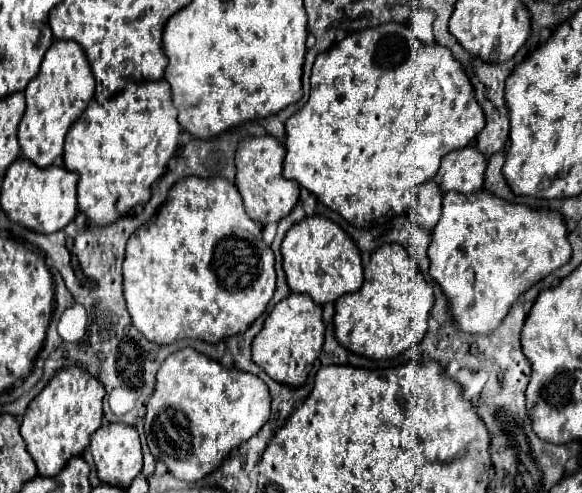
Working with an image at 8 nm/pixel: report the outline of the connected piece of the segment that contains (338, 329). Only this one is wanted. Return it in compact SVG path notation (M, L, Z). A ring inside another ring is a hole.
M383 244L365 266L361 290L345 294L335 302L335 336L341 346L355 354L373 360L395 358L425 336L433 302L433 288L425 282L407 250L399 244Z

